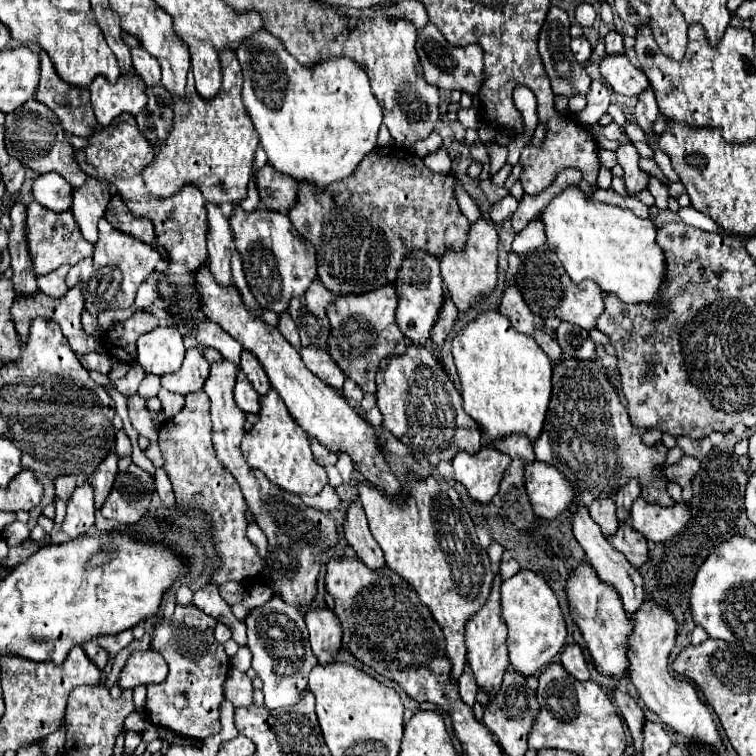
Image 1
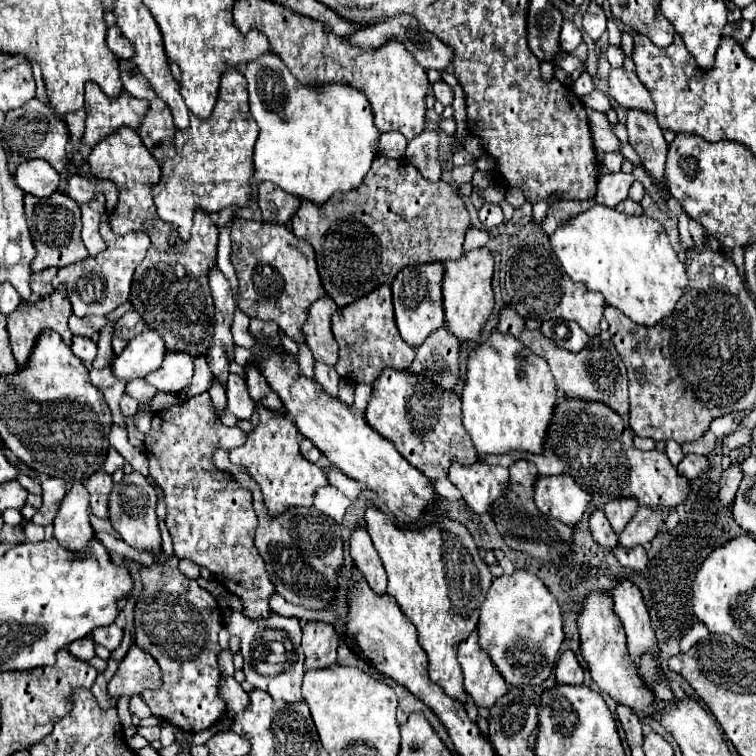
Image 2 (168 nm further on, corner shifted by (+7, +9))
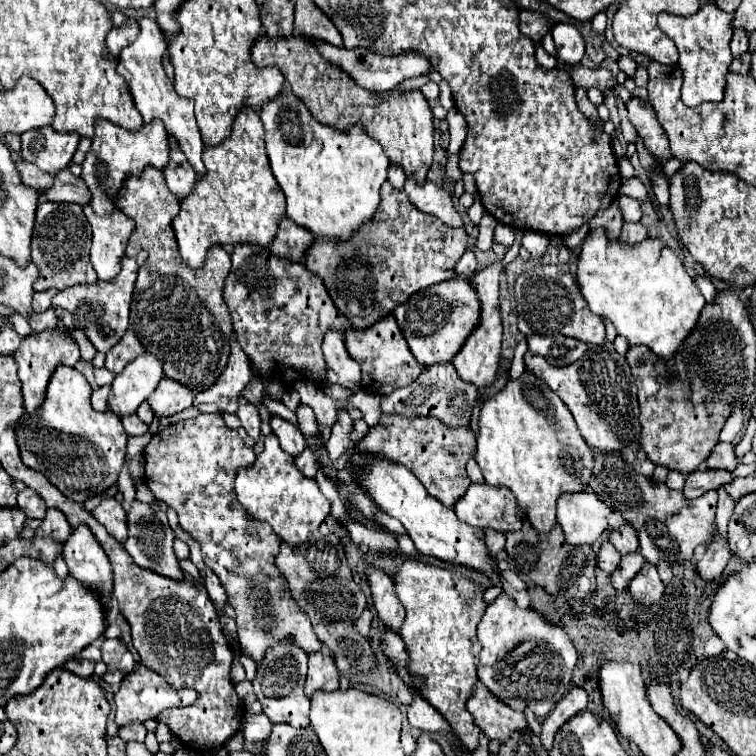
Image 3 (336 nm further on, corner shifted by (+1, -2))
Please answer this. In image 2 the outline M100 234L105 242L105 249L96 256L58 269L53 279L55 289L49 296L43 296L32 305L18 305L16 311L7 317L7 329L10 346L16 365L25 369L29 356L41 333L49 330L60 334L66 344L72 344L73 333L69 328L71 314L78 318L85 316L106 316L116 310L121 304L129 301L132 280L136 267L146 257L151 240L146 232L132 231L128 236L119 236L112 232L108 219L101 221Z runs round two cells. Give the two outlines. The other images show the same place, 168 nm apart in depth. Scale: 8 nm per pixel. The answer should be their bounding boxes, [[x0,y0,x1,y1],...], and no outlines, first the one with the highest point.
[[53,219,151,318],[7,285,73,369]]

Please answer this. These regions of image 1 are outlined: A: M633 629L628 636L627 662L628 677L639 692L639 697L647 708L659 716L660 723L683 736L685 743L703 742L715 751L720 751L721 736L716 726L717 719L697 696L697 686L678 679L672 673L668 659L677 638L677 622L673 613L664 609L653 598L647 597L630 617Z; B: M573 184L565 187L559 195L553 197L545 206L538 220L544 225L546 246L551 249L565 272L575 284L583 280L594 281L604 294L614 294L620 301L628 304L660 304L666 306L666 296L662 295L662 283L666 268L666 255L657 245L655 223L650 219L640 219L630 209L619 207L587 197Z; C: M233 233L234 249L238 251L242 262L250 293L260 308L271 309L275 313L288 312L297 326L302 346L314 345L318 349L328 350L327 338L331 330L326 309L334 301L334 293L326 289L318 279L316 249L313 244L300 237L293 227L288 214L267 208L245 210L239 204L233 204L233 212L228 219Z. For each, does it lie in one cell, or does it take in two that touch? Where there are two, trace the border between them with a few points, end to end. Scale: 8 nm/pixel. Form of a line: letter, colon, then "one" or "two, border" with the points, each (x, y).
A: one
B: one
C: two, border (317, 278), (310, 283), (301, 295), (294, 296), (289, 301), (287, 305), (288, 311)

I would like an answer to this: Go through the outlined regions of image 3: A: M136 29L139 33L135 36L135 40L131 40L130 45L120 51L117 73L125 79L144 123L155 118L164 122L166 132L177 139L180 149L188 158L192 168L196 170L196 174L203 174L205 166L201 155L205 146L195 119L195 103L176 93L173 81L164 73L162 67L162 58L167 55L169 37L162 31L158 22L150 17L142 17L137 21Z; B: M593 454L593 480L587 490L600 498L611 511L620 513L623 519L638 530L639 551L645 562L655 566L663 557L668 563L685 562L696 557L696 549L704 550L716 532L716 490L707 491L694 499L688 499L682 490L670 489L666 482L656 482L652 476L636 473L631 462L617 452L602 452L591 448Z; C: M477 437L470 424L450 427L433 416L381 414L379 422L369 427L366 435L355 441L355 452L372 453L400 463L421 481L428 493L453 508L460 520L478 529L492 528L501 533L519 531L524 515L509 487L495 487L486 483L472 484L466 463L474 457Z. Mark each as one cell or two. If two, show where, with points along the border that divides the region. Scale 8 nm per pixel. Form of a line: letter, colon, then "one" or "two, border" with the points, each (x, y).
A: one
B: one
C: two, border (471, 483), (455, 501), (453, 508)

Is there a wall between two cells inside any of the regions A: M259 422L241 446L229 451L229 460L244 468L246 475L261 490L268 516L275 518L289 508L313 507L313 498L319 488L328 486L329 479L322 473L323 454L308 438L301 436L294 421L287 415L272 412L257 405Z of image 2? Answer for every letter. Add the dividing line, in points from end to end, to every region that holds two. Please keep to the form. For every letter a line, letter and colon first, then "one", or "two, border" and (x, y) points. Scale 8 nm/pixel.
A: two, border (302, 436), (298, 444), (299, 451), (309, 461), (319, 463)

